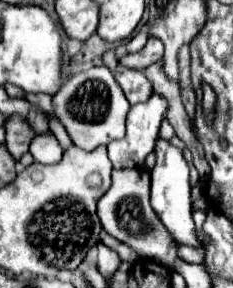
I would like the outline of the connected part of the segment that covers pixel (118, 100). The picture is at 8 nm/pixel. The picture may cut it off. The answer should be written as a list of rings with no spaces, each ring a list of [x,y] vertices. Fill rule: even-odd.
[[[101,66],[73,74],[53,96],[53,112],[65,126],[75,146],[83,150],[95,150],[97,146],[125,136],[125,116],[129,112],[129,102],[115,82],[111,70]]]

